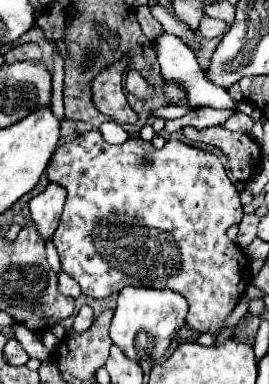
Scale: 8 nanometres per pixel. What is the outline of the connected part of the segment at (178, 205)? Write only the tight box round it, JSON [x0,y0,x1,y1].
[47,131,251,335]

